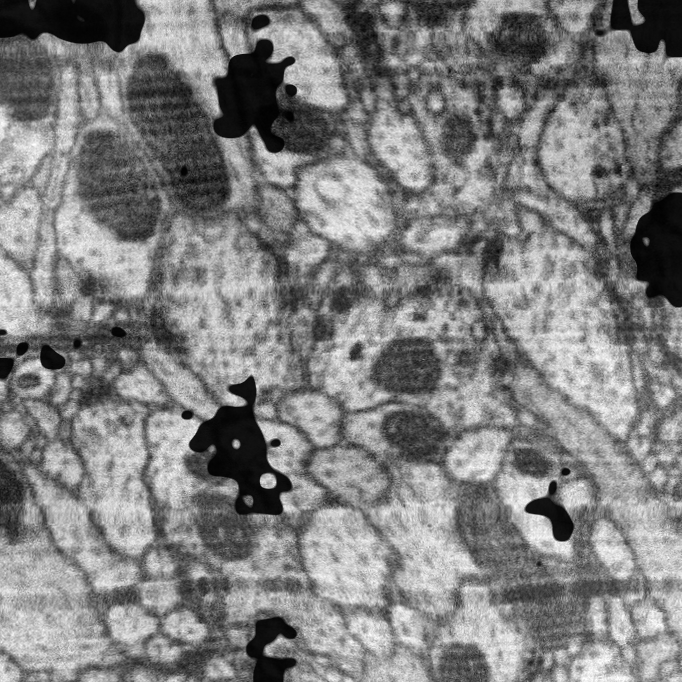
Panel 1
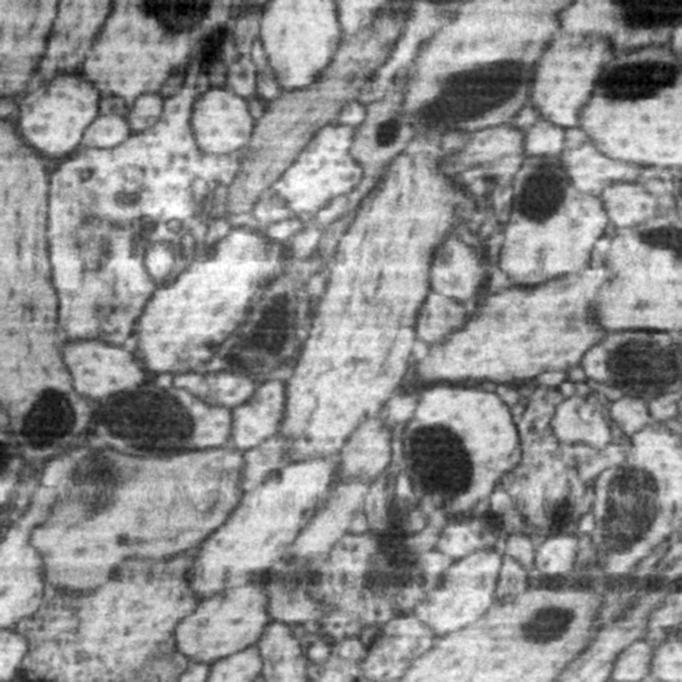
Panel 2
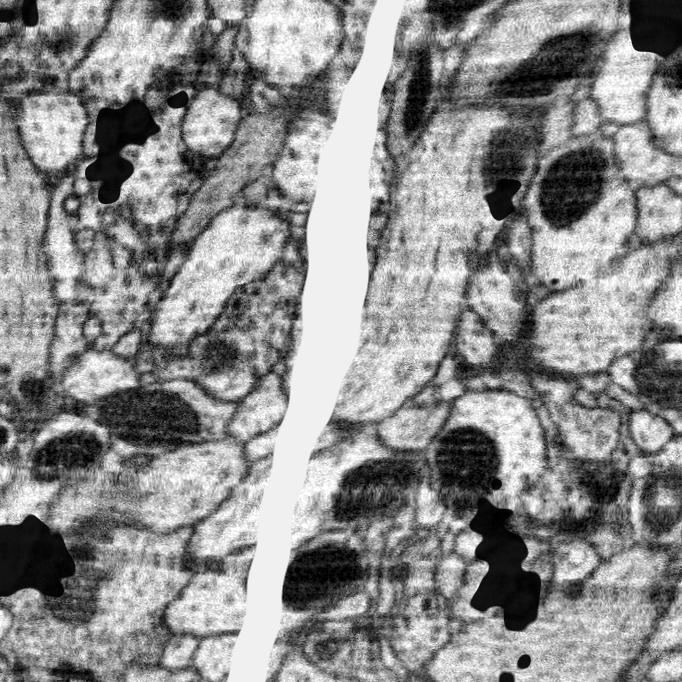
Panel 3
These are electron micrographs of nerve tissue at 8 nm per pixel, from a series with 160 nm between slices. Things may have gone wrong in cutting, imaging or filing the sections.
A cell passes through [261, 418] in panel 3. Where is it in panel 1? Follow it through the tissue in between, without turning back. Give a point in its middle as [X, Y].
[323, 418]

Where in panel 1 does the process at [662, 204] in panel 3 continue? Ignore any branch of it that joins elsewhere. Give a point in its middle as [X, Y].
[17, 227]

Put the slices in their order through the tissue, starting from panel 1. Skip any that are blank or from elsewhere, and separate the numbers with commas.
1, 3, 2

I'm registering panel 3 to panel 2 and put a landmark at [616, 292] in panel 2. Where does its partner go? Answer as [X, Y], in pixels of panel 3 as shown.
[631, 298]

